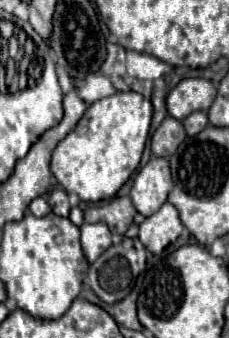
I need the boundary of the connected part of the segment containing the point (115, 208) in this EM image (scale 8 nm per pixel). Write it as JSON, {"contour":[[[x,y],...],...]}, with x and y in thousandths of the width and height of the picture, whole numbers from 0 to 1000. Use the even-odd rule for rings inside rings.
{"contour":[[[515,580],[507,592],[454,604],[454,609],[402,609],[367,627],[367,657],[463,657],[472,675],[507,704],[533,704],[559,669],[576,663],[594,639],[594,615],[568,586]],[[568,651],[568,663],[559,663]]]}

